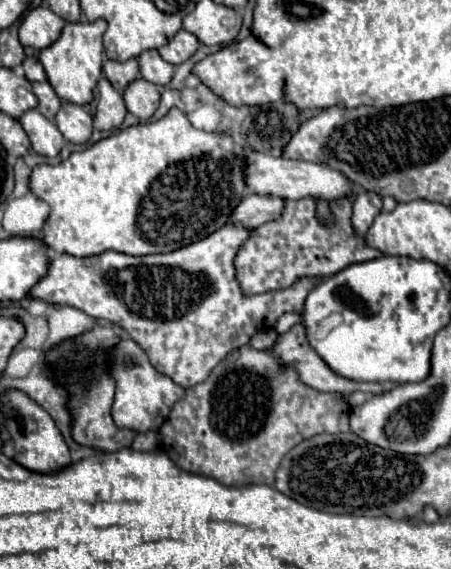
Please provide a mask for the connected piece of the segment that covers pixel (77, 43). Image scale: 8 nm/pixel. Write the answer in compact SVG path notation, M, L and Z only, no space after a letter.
M105 19L97 21L77 21L77 23L65 23L61 37L41 49L39 61L45 67L47 81L57 91L61 99L67 99L75 105L85 105L93 99L93 87L97 85L101 77L101 65L103 65L103 33L107 29Z

